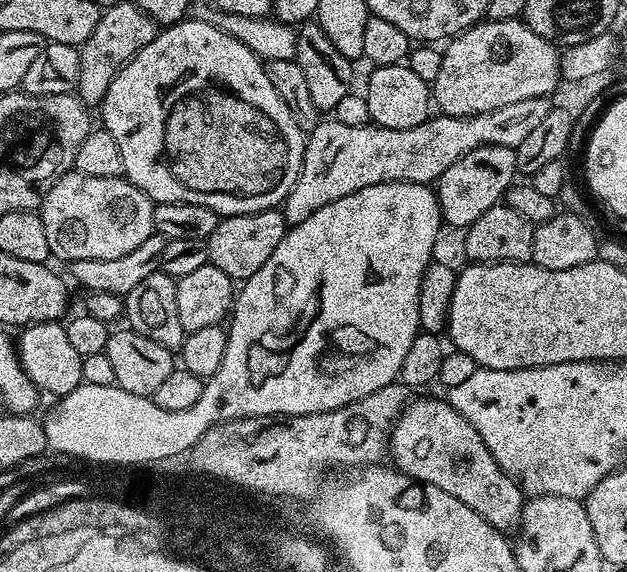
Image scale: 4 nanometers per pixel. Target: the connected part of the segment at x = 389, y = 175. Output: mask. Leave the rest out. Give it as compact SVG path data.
M534 97L530 101L518 101L514 105L502 105L502 109L494 109L490 113L478 113L466 117L437 114L429 117L422 125L414 125L414 129L386 129L375 125L359 127L356 123L328 123L321 121L315 129L307 132L304 145L304 160L298 173L298 181L294 189L286 196L282 204L284 220L290 225L306 221L310 213L318 213L322 205L330 205L330 201L338 201L338 197L346 197L350 193L358 193L358 189L366 189L366 185L379 183L426 183L435 184L450 165L454 165L460 157L465 157L472 149L479 146L508 146L513 149L522 145L522 140L550 113L554 103L548 97Z

